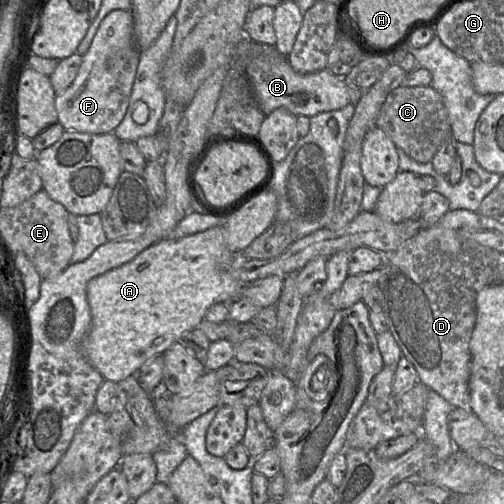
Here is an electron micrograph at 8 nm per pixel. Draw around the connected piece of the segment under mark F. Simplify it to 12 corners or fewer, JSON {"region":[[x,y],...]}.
{"region":[[131,11],[101,21],[55,98],[67,132],[113,133],[141,50]]}

